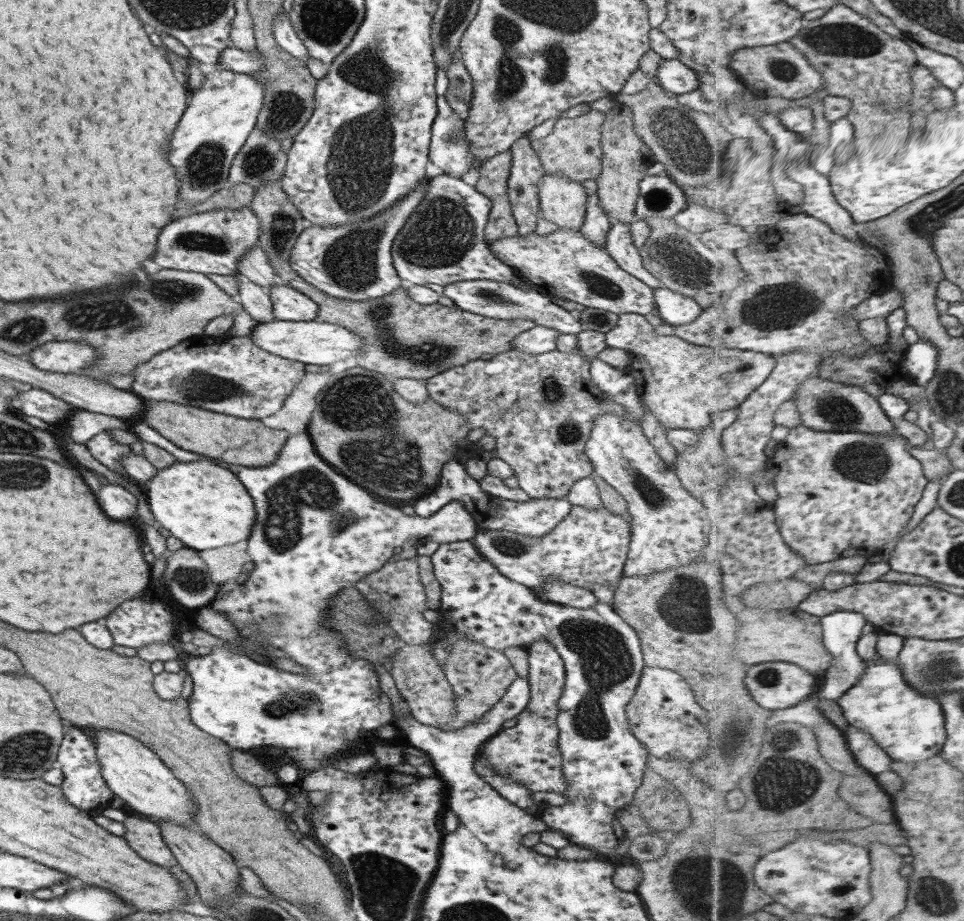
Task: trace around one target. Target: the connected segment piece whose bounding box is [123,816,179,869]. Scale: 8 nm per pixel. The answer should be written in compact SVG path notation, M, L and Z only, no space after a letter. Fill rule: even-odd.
M127 816L123 823L126 828L126 834L123 834L124 838L128 840L130 848L134 852L138 852L144 860L154 862L154 864L167 869L179 864L170 847L166 846L156 822Z

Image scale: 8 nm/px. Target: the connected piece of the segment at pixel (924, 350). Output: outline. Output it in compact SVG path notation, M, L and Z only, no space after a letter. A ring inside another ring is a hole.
M921 339L910 346L905 362L910 382L926 387L937 375L940 353L941 350L928 340Z

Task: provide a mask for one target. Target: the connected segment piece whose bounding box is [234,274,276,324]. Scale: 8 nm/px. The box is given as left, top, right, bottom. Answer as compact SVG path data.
M234 275L237 278L241 278L238 285L239 294L236 296L243 310L248 312L250 316L257 322L257 324L270 324L275 318L273 315L273 307L269 294L264 292L262 286L250 282L249 279L245 279L243 276Z

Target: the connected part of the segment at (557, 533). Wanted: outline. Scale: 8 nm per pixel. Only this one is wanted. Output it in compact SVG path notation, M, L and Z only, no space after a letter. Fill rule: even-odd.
M603 504L592 510L571 505L564 520L541 537L536 540L508 531L478 529L472 542L500 574L530 588L539 598L545 591L543 582L551 576L589 591L592 584L602 584L612 589L623 577L631 540L629 522L608 511Z

